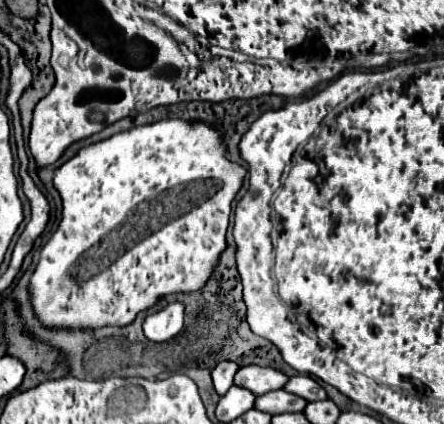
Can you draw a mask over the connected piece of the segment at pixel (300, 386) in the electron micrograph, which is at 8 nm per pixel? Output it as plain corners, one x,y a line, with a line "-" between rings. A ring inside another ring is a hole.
306,374
292,376
292,378
288,380
288,384
284,386
284,390
286,390
286,392
292,392
292,394
296,394
296,396
308,400
308,402
328,398
326,390
324,390
314,378
310,378
310,376
306,376

